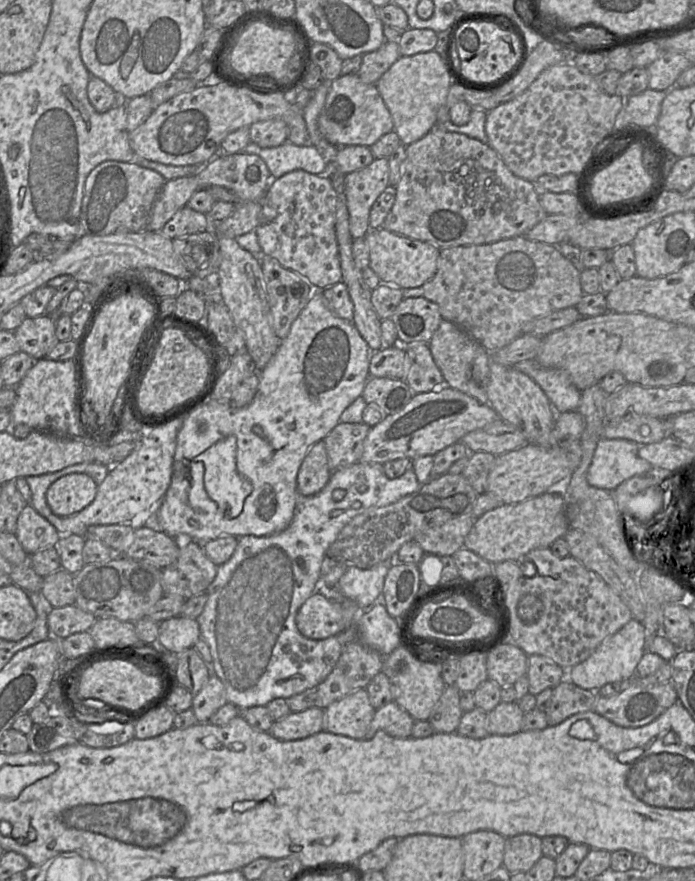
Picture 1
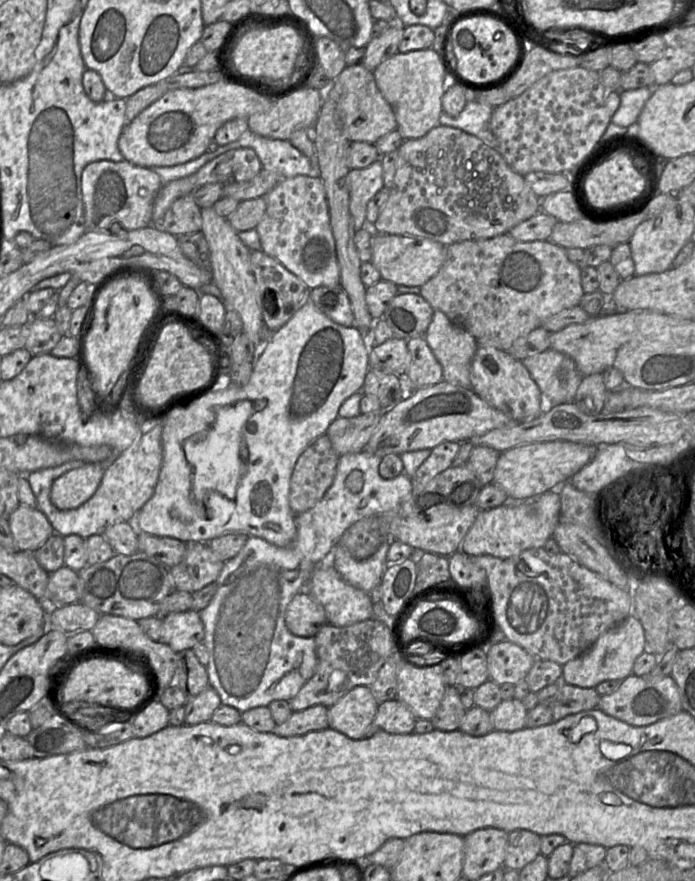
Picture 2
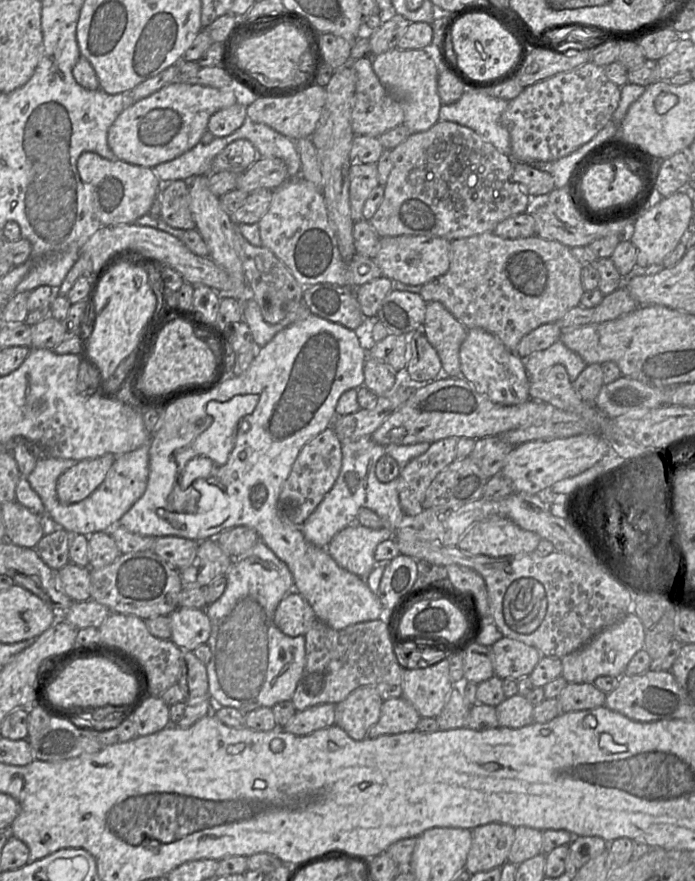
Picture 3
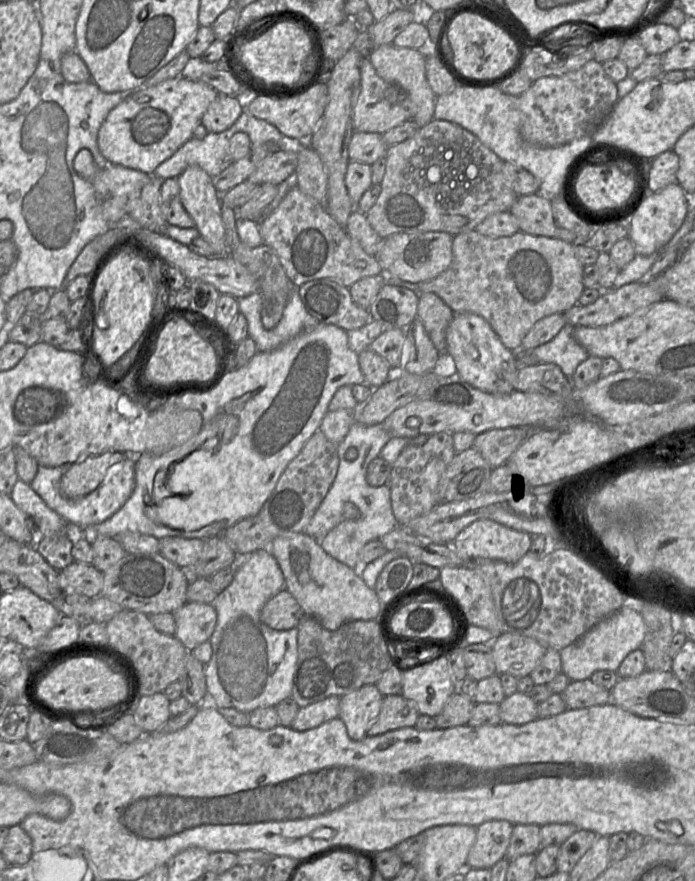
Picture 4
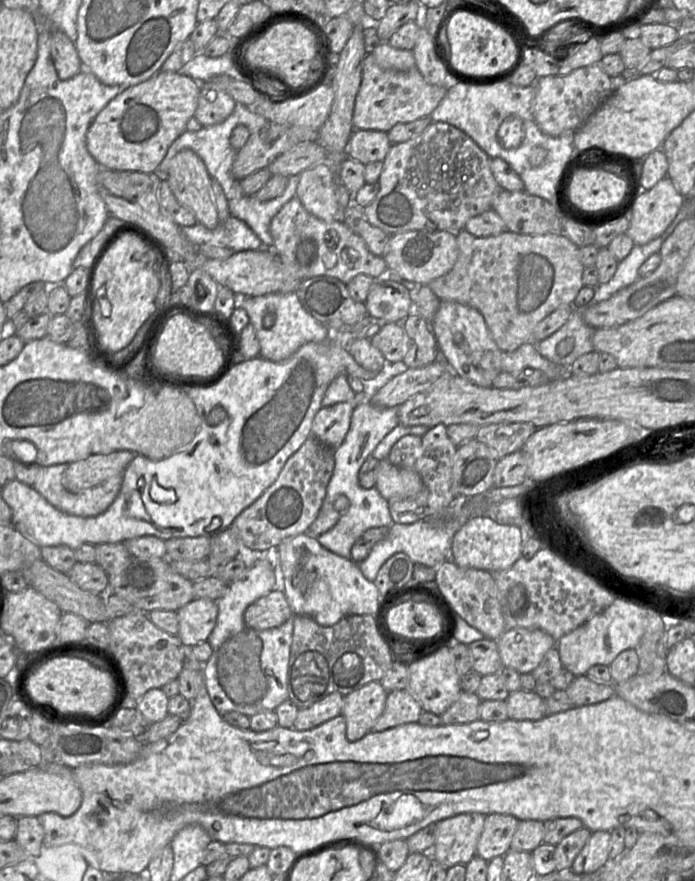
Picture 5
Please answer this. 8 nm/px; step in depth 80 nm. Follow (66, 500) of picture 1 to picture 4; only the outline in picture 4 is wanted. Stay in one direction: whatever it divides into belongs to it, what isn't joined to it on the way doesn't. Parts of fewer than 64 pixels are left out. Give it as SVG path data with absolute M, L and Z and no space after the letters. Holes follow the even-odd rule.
M105 452L73 463L61 478L61 495L66 499L77 500L90 494L101 484L108 469L126 457L121 452Z

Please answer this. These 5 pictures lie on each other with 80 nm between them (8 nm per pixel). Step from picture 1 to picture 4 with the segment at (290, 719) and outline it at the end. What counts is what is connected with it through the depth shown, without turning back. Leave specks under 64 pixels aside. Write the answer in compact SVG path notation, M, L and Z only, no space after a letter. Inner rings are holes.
M330 696L300 708L290 727L295 731L306 731L339 717L340 700L339 696Z

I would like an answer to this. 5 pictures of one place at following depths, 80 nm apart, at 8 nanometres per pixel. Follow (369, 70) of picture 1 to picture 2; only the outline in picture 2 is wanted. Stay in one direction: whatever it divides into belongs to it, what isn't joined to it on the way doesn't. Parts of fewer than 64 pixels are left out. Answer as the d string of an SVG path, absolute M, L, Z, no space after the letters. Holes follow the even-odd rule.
M398 22L383 34L373 35L367 46L362 64L370 71L374 70L385 60L399 52L399 44L403 38L404 26Z

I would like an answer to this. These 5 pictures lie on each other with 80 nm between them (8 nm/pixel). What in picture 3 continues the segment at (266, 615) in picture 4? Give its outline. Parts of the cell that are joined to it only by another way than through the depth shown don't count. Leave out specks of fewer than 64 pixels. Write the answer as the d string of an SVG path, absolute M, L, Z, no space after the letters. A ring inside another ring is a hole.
M295 590L280 601L274 613L275 625L289 637L305 635L316 620L311 605Z

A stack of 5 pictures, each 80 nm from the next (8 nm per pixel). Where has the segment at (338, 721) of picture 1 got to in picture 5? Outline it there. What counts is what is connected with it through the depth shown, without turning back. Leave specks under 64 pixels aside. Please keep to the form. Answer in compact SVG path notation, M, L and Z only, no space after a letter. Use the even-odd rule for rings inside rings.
M372 681L344 696L342 715L346 720L346 736L349 741L360 740L372 730L385 709L387 694L380 681Z

